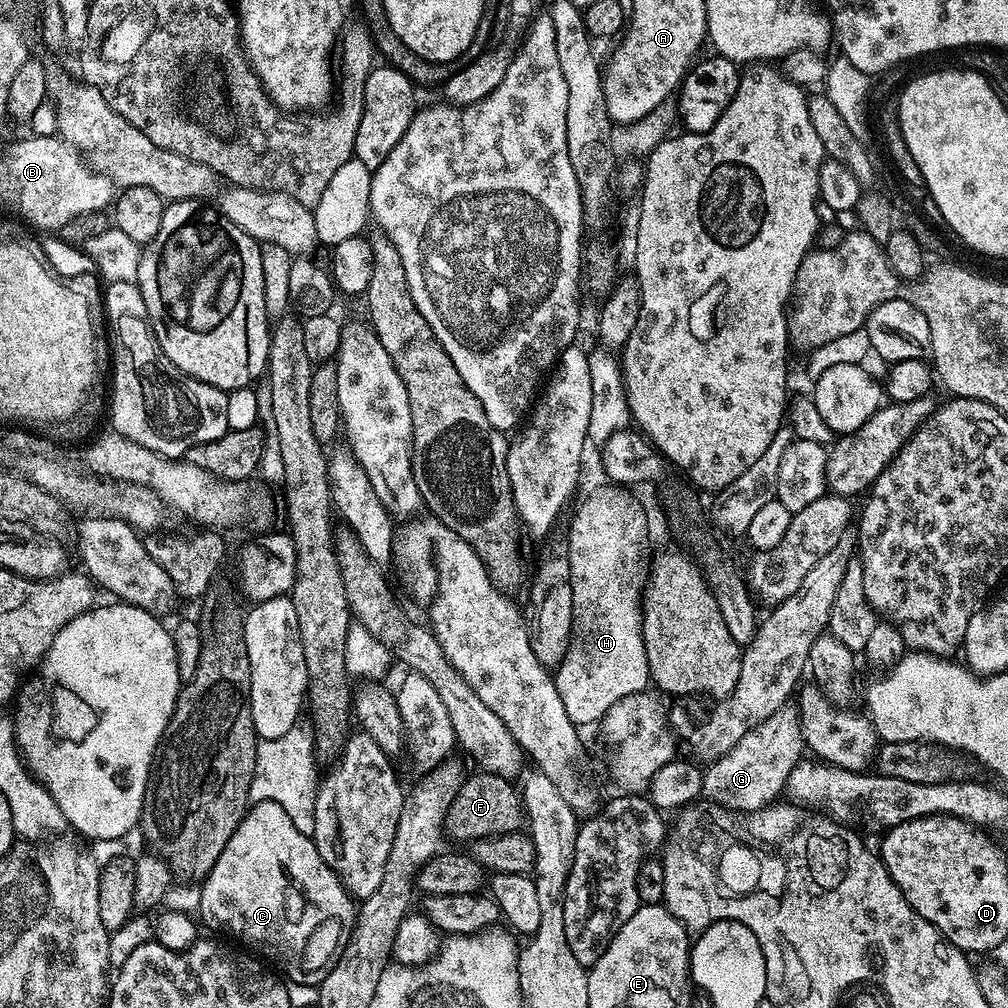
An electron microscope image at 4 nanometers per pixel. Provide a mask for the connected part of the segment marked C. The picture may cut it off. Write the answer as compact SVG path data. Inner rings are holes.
M276 802L255 803L249 807L247 819L238 822L226 850L218 854L218 862L199 885L199 919L202 924L204 919L208 928L229 932L233 941L241 940L236 942L259 954L269 965L277 964L272 966L291 983L319 986L347 945L357 905L318 854L312 837L290 822L282 806ZM247 819L260 823L256 840L247 836Z

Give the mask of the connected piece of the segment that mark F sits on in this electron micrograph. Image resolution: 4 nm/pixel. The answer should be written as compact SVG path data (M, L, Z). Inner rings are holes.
M483 770L477 773L467 777L445 816L443 831L448 840L487 840L507 832L519 832L525 823L524 802L517 785Z

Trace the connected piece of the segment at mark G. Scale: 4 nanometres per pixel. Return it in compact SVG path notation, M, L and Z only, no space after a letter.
M789 702L774 710L757 728L750 729L727 754L703 769L703 795L721 809L733 808L739 814L765 808L779 797L776 796L779 792L785 791L794 766L800 763L805 752L797 705Z

